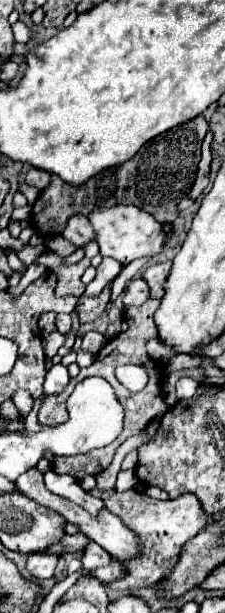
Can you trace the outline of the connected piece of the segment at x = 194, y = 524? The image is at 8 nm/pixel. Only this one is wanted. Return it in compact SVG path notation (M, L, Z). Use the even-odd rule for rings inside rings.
M129 489L125 493L115 491L105 501L105 505L129 529L139 533L139 537L143 541L143 555L139 559L127 563L129 575L121 581L111 583L113 589L151 587L151 585L157 585L159 581L163 581L163 577L167 577L167 573L171 573L171 569L175 569L175 561L179 561L179 553L181 553L183 545L191 537L195 537L203 527L207 527L207 521L209 521L209 515L205 513L201 501L193 493L185 493L183 497L177 497L177 499L159 501L159 499L151 499L145 493L137 493L133 489Z

